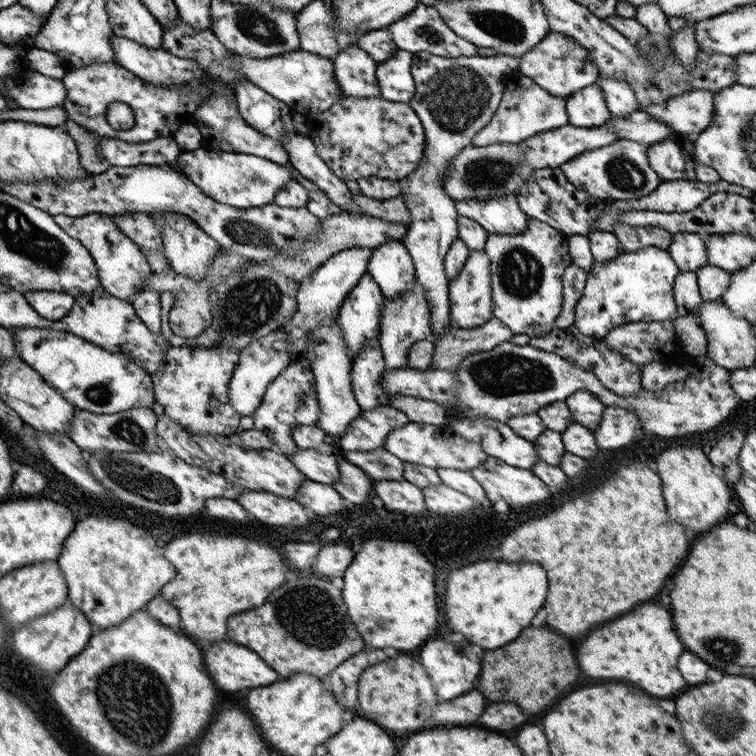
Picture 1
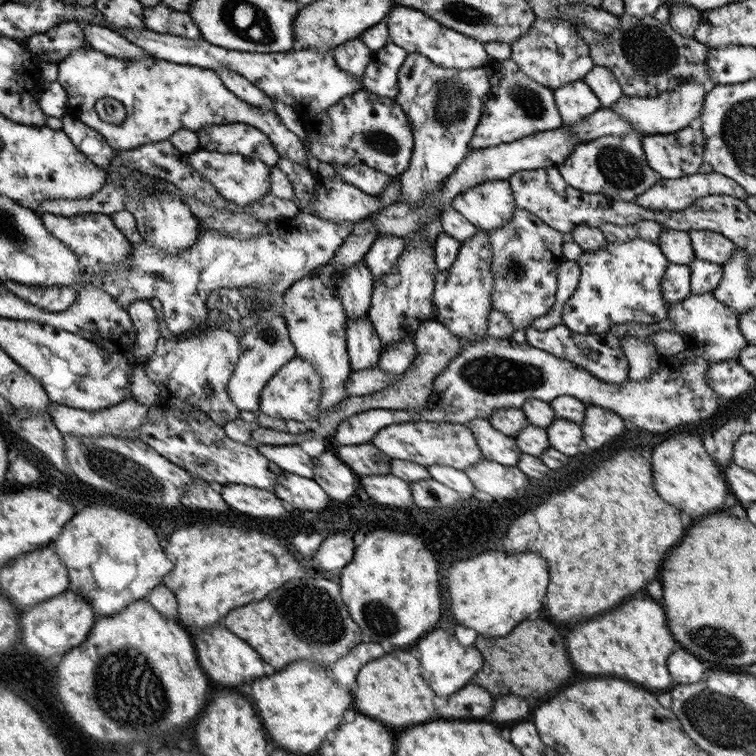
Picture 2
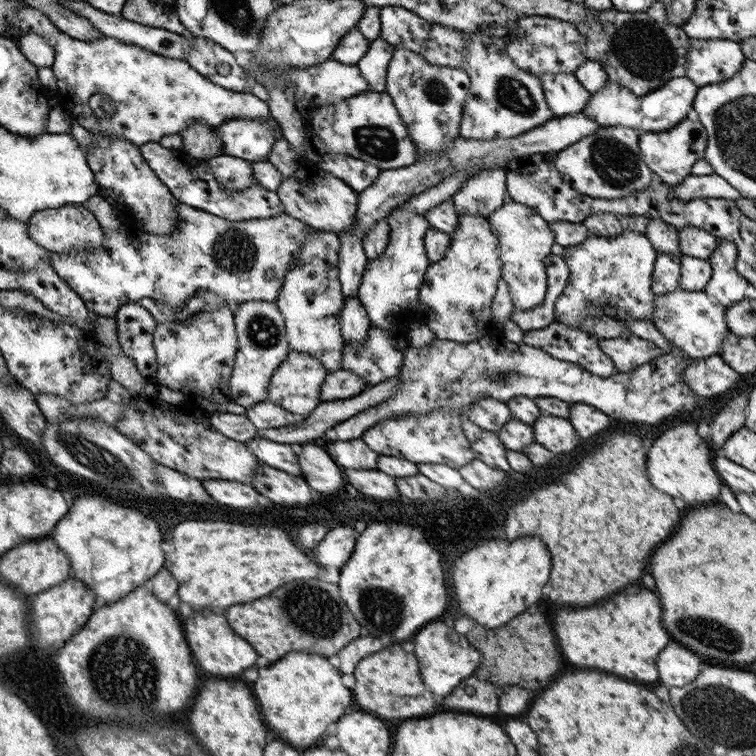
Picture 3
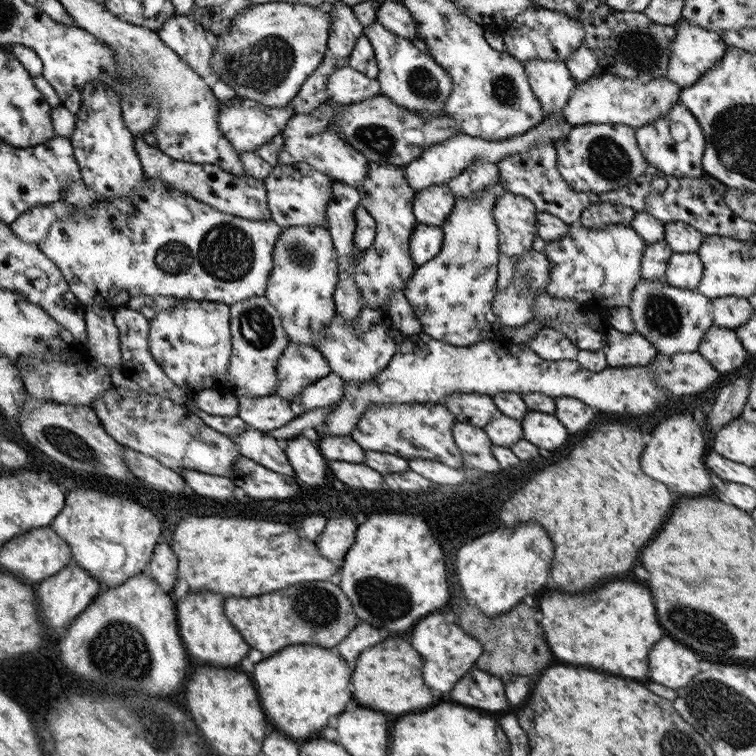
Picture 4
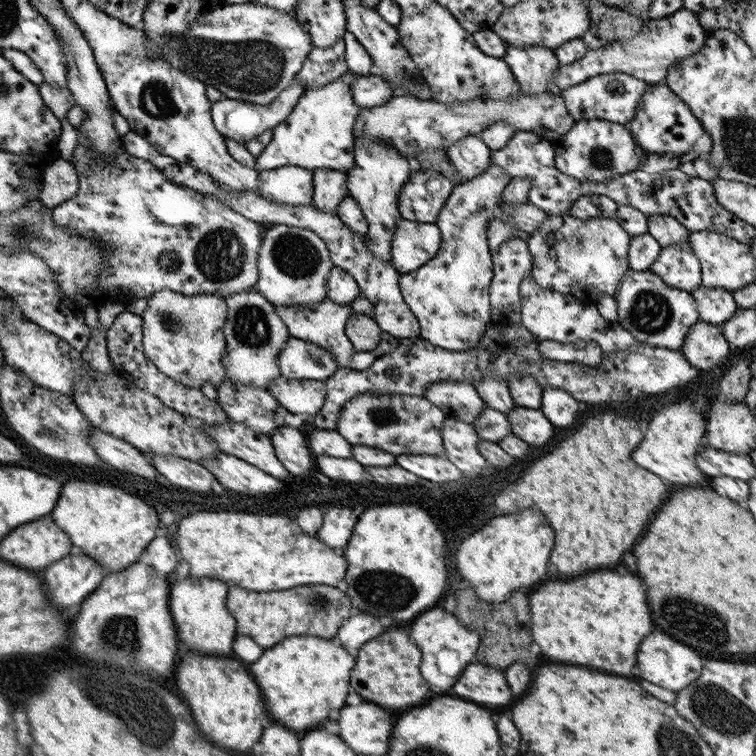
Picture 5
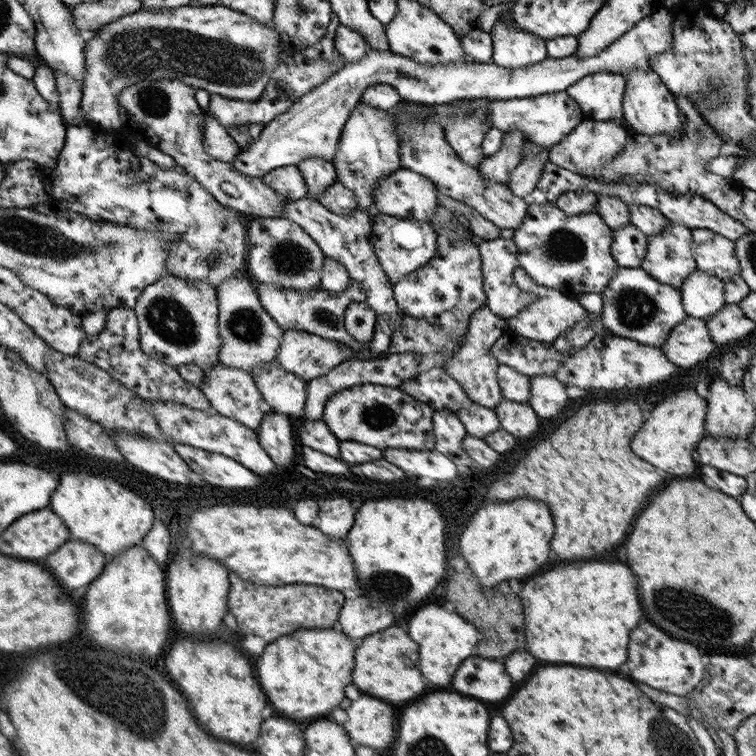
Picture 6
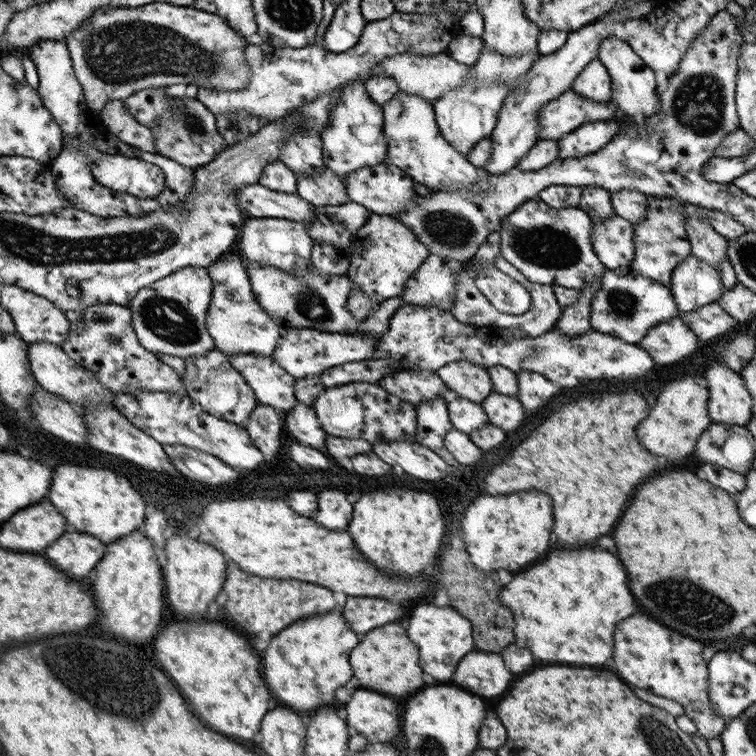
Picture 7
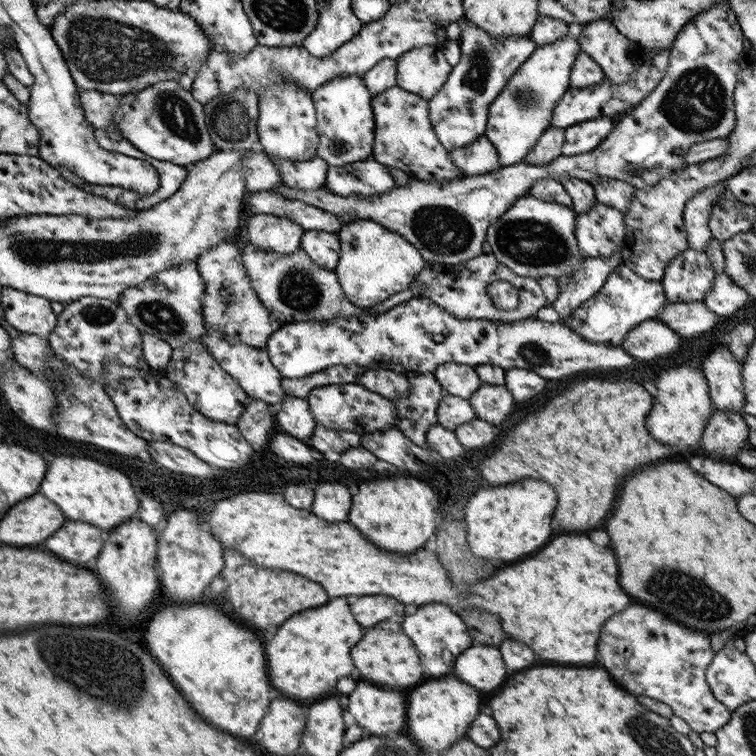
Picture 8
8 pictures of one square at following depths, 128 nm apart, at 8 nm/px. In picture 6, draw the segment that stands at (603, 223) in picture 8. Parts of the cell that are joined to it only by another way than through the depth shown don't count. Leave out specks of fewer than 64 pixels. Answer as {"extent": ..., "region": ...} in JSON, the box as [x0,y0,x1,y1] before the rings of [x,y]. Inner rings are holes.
{"extent":[611,224,647,268],"region":[[[631,224],[621,228],[611,229],[611,258],[617,266],[623,268],[637,268],[643,262],[647,252],[647,236]]]}

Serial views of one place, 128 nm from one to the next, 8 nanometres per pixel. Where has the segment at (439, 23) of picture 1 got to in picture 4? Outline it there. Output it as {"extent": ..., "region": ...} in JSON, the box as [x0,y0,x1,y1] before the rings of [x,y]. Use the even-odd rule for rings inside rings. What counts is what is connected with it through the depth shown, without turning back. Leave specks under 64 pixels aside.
{"extent":[374,1,418,43],"region":[[[388,1],[381,3],[377,8],[374,22],[387,28],[387,32],[416,43],[418,41],[417,29],[415,29],[415,23],[411,18],[409,10],[401,3]]]}

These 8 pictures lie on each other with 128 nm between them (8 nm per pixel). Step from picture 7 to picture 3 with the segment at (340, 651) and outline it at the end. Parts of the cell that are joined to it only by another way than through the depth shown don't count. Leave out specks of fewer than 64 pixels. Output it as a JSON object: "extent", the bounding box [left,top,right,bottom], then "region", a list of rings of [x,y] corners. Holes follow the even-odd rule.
{"extent":[253,651,351,748],"region":[[[306,651],[289,652],[275,664],[259,668],[257,680],[253,682],[253,696],[257,700],[265,726],[289,746],[299,746],[299,748],[309,748],[315,746],[317,742],[322,742],[327,724],[335,724],[337,718],[345,714],[345,708],[351,704],[351,692],[341,684],[339,672],[319,654]]]}

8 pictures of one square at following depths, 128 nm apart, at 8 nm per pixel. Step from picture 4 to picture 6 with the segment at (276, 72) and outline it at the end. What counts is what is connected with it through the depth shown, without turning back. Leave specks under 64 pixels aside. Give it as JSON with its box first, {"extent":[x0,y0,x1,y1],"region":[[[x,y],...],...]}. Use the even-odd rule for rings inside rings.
{"extent":[80,5,291,134],"region":[[[196,5],[175,9],[140,9],[103,24],[97,31],[85,34],[83,54],[85,55],[85,75],[83,76],[83,96],[80,108],[87,123],[95,123],[111,134],[121,127],[117,116],[116,96],[123,88],[142,80],[179,80],[194,89],[221,95],[231,100],[259,100],[263,88],[267,86],[273,68],[283,62],[291,51],[283,44],[279,33],[271,24],[259,23],[255,19],[231,8],[217,5]]]}

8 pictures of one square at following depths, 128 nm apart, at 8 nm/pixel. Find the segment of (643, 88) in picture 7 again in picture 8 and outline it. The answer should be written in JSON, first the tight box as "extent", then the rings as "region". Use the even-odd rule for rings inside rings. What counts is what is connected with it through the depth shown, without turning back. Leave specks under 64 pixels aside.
{"extent":[579,20,635,86],"region":[[[591,20],[581,24],[579,47],[601,67],[604,76],[615,86],[627,84],[631,72],[635,72],[630,54],[633,44],[610,20]]]}

